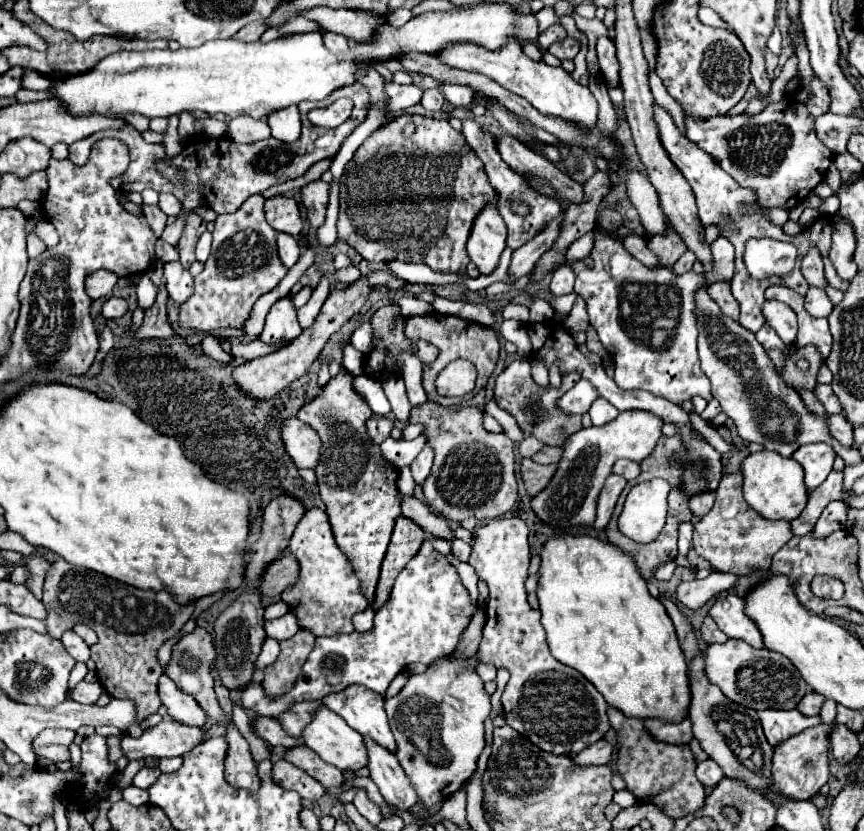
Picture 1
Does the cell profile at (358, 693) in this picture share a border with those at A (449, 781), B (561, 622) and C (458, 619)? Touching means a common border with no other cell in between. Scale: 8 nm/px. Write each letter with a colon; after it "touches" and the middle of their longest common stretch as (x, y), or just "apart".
A: touches (389, 726)
B: apart
C: touches (355, 683)

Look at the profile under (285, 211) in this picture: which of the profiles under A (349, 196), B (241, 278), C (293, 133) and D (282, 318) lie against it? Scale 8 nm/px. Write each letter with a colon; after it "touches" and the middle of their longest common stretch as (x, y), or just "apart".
A: apart
B: touches (265, 218)
C: apart
D: apart

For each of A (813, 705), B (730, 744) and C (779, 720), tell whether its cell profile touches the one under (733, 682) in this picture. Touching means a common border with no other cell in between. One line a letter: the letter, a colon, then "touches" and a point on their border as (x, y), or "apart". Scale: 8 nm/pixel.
A: touches (801, 699)
B: touches (721, 690)
C: touches (776, 709)

